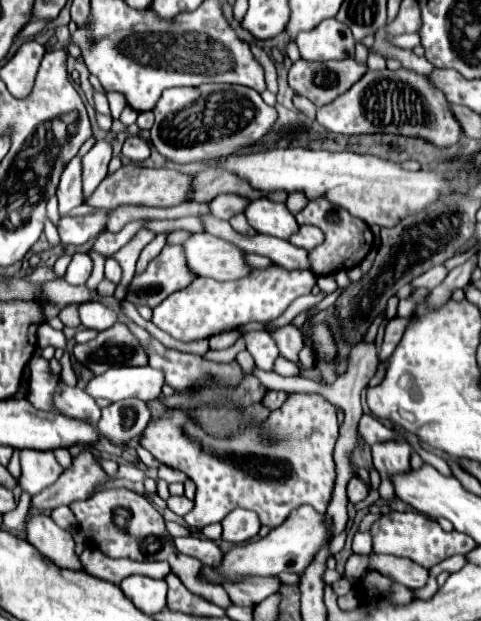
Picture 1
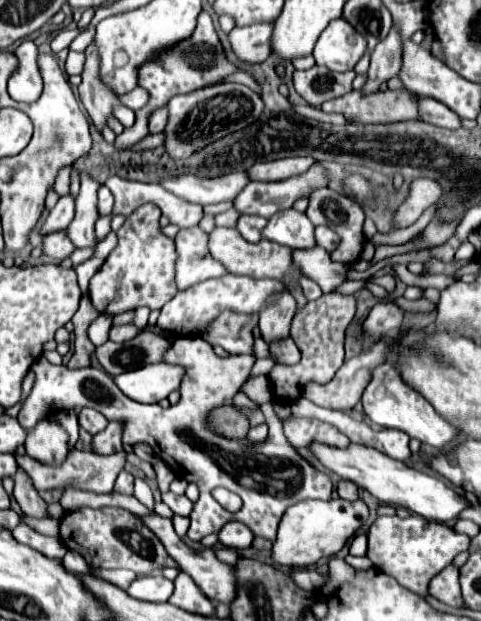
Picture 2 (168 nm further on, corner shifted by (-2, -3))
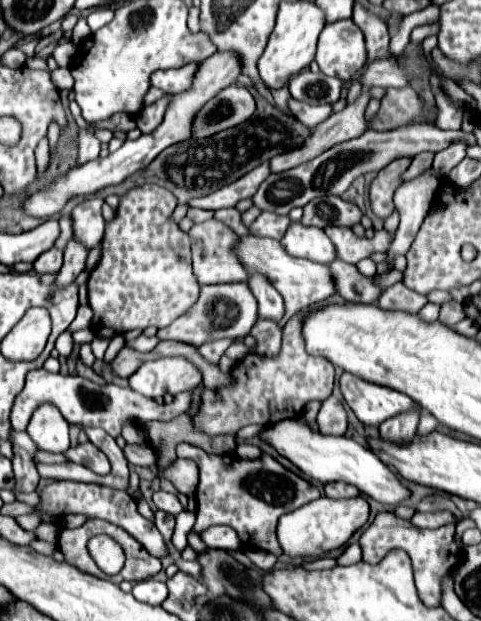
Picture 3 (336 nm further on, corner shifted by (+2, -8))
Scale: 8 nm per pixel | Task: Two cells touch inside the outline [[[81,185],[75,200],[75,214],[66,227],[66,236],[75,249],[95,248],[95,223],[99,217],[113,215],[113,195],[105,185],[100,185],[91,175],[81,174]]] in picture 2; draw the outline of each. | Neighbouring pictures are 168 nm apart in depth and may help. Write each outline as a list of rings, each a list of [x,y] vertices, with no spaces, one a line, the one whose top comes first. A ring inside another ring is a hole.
[[[91,175],[80,176],[81,185],[75,200],[75,214],[65,232],[75,249],[95,248],[99,243],[96,238],[95,223],[99,218],[97,191],[101,185],[95,182]]]
[[[105,185],[98,188],[97,191],[97,209],[99,217],[113,215],[113,195],[110,189]]]

